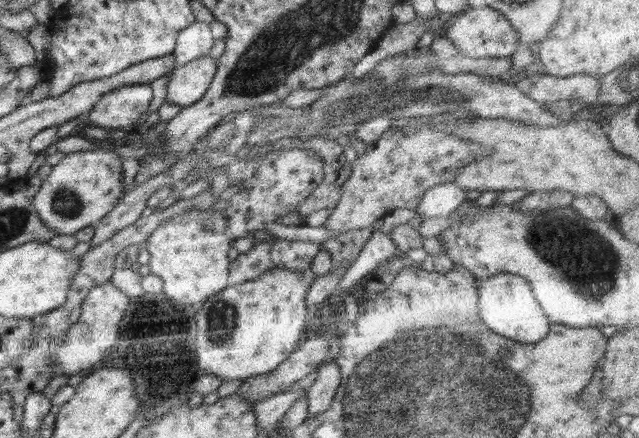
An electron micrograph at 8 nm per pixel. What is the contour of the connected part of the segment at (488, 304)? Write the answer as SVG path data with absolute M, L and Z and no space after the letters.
M503 272L484 280L476 280L476 285L479 294L480 318L491 331L521 343L541 341L549 333L551 323L547 321L548 317L536 300L531 285L523 277Z

